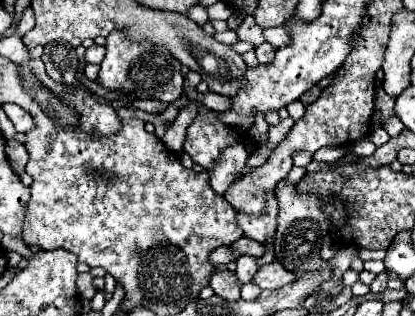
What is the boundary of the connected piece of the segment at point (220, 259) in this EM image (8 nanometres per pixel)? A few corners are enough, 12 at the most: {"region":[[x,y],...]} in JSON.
{"region":[[227,246],[213,250],[209,262],[213,266],[229,264],[233,258]]}

